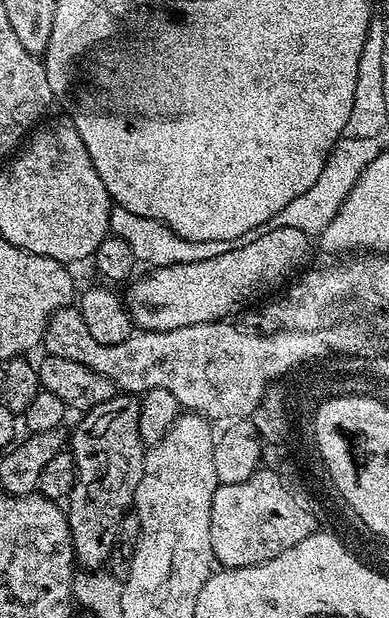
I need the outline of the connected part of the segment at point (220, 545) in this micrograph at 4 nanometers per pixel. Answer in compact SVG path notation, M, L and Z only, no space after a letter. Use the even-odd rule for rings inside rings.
M260 467L245 482L216 486L210 503L210 547L217 566L237 569L266 563L313 532L311 508L297 504L274 471Z

